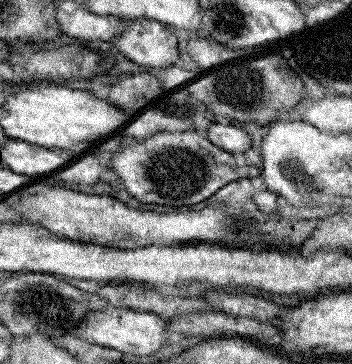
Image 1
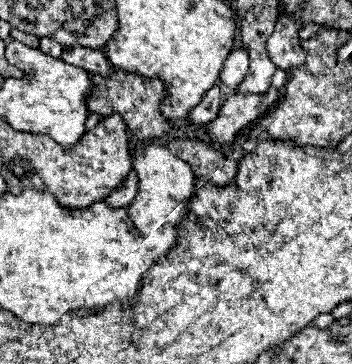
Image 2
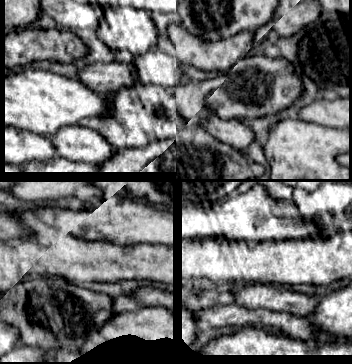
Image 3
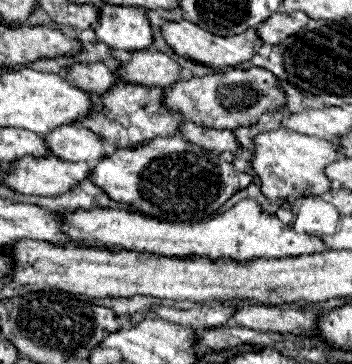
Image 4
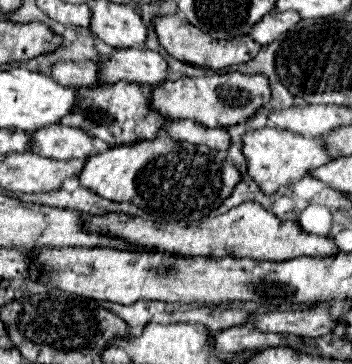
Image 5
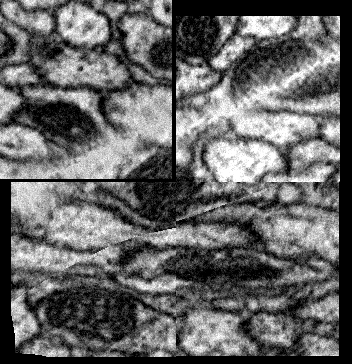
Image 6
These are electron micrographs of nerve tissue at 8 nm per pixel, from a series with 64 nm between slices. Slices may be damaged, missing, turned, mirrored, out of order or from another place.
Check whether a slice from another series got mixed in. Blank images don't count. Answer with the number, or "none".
2

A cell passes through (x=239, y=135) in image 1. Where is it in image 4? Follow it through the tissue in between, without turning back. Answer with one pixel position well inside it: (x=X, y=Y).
(x=219, y=141)

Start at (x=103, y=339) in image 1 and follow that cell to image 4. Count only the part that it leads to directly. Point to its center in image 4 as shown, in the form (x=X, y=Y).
(x=155, y=343)

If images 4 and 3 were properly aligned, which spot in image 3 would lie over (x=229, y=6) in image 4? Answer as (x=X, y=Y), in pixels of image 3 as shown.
(x=217, y=11)

